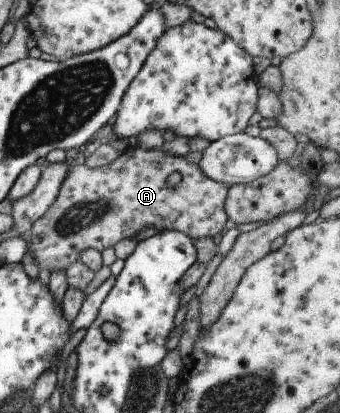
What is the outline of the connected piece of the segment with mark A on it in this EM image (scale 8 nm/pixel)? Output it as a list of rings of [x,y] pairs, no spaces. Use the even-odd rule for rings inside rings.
[[[135,146],[127,149],[125,152],[122,152],[122,154],[119,154],[113,161],[110,161],[108,164],[105,164],[101,167],[91,167],[86,163],[70,165],[67,168],[66,176],[64,177],[64,180],[58,189],[57,197],[54,198],[53,203],[50,204],[48,208],[46,208],[44,214],[39,216],[33,222],[30,230],[30,238],[28,238],[28,242],[25,247],[27,248],[28,254],[33,256],[33,260],[37,264],[38,271],[41,268],[46,268],[46,270],[51,273],[56,272],[56,270],[65,271],[72,263],[75,263],[79,260],[79,256],[82,251],[85,251],[86,249],[92,249],[100,253],[100,251],[104,250],[104,248],[110,248],[110,246],[114,246],[114,244],[116,244],[118,240],[122,240],[122,238],[134,237],[141,228],[144,228],[144,226],[152,226],[152,228],[155,228],[157,231],[163,231],[164,229],[177,230],[187,234],[191,239],[203,236],[214,238],[217,236],[217,233],[222,230],[224,222],[226,222],[227,219],[224,206],[226,193],[226,186],[206,178],[206,176],[202,174],[202,171],[197,167],[197,164],[194,165],[192,163],[188,163],[187,160],[185,161],[183,159],[183,156],[168,156],[168,154],[165,154],[165,152],[162,151],[162,148],[143,149]],[[171,172],[178,172],[181,176],[180,181],[174,187],[166,185],[166,178],[168,178],[168,175]]]

